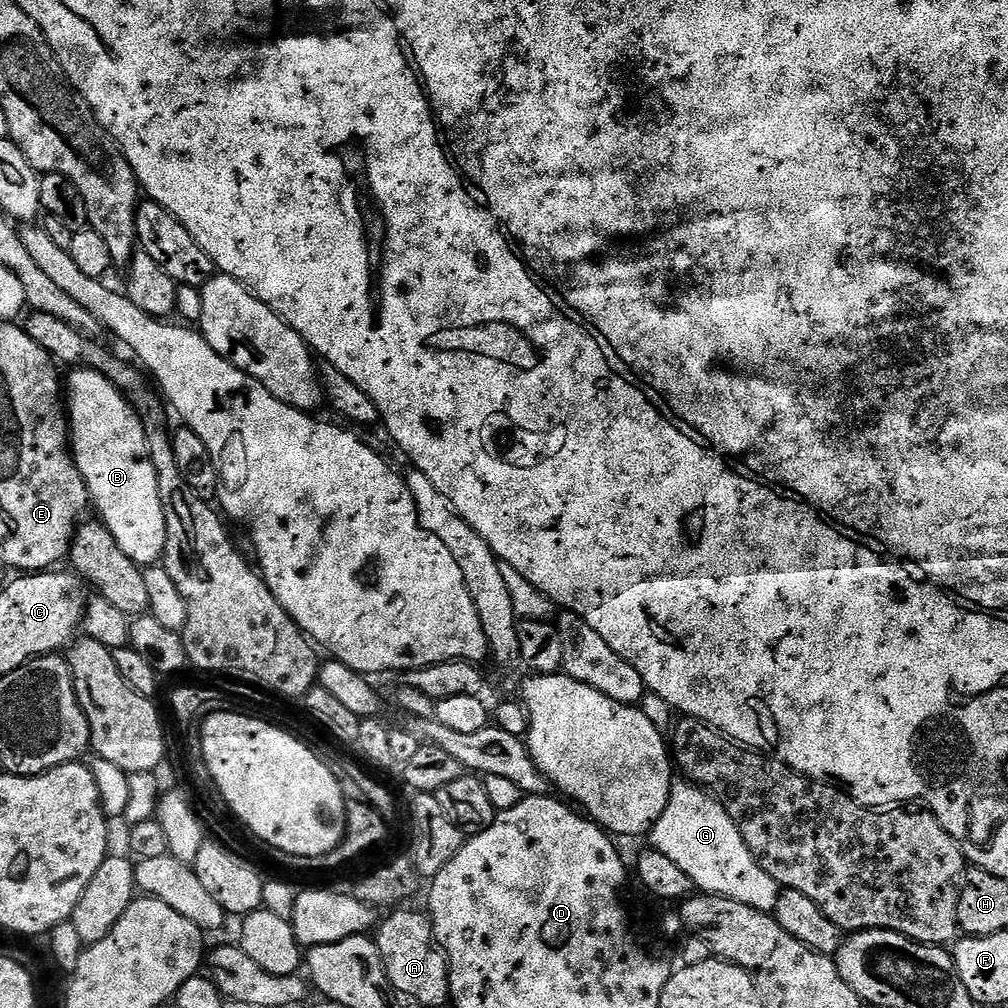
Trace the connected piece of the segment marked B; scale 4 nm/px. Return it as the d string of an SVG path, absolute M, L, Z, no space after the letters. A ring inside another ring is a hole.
M80 366L75 369L76 372L72 377L66 380L66 411L70 421L70 447L72 454L76 458L76 465L82 474L82 478L88 487L88 494L94 508L97 508L99 519L110 530L110 534L114 534L114 542L118 542L118 550L122 550L122 554L126 554L126 558L130 558L136 564L141 566L151 566L163 557L164 547L166 546L166 518L164 517L164 507L162 506L162 498L158 494L158 474L154 470L154 462L150 458L150 450L148 449L148 439L144 433L144 423L140 421L140 416L136 409L128 402L127 396L117 390L110 381L102 375L101 372L95 372L93 368Z

